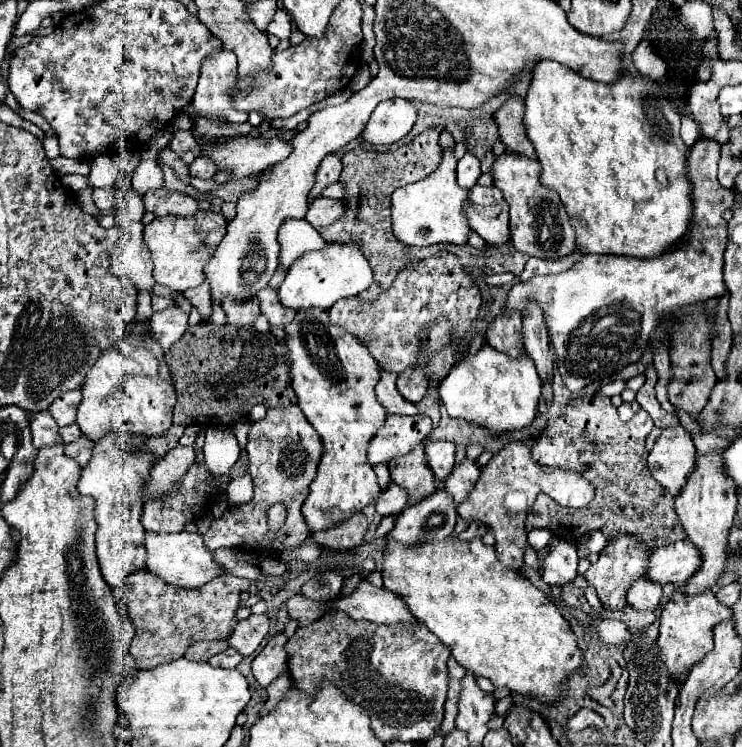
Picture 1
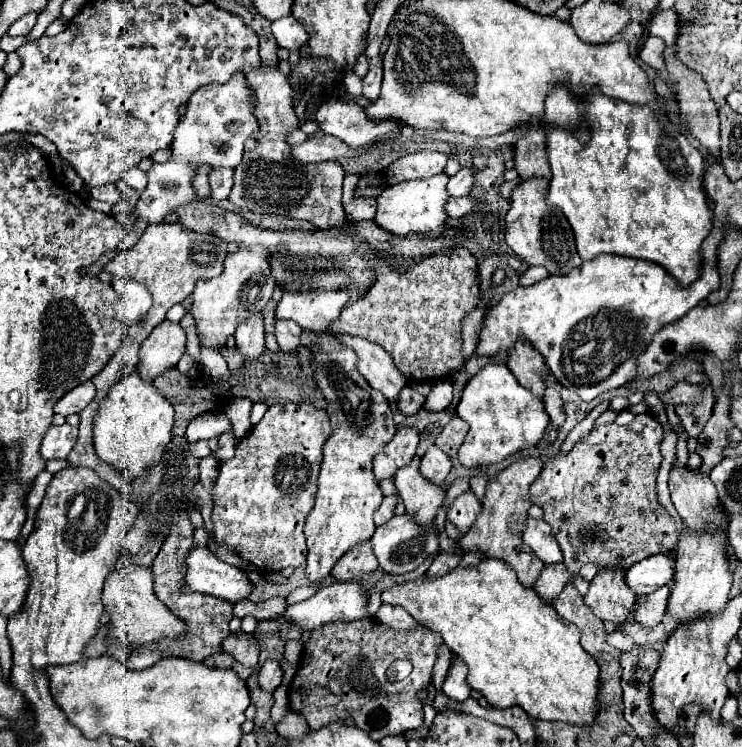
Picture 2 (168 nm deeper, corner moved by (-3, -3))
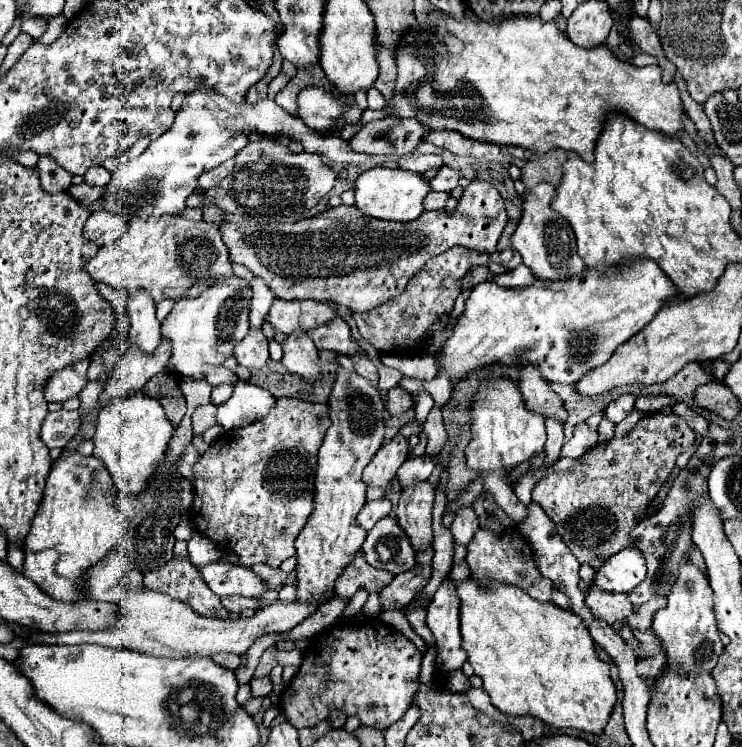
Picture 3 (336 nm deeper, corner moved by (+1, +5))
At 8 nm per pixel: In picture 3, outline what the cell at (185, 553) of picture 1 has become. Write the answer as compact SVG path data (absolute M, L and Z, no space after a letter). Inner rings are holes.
M217 560L217 562L197 566L197 570L203 576L205 584L217 596L241 594L241 596L259 598L265 592L263 582L245 566L237 566L237 564L231 564L225 560Z

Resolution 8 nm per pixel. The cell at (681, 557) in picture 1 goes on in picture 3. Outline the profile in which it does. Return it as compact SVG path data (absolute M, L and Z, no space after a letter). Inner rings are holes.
M631 546L603 562L595 574L593 584L609 592L631 592L645 580L645 576L645 558L641 556L641 550L635 550L635 546Z

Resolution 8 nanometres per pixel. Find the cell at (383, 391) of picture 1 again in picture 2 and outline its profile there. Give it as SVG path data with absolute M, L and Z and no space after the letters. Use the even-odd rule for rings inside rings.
M333 334L343 346L349 346L355 350L355 354L359 356L357 360L357 370L359 374L369 382L371 388L379 390L381 394L385 394L385 398L389 402L397 400L397 394L401 392L401 388L407 384L403 374L393 366L389 354L365 340L365 338L357 338L357 336L349 336L349 334Z

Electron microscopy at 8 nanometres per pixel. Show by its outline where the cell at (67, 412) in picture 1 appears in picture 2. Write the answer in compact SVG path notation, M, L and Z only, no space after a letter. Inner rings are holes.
M91 380L75 386L73 390L69 390L57 404L55 404L55 412L61 416L69 416L69 414L77 414L81 412L95 396L95 386Z

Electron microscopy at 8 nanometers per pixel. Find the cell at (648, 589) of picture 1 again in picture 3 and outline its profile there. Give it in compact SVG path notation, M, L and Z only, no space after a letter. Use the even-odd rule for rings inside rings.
M653 596L649 602L641 604L635 614L627 620L627 624L633 628L633 630L647 630L653 622L653 616L657 610L665 608L665 596Z

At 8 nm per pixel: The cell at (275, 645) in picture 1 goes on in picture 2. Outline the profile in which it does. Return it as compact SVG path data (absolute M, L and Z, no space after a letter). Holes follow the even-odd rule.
M269 660L263 664L263 668L259 672L259 686L265 692L275 692L275 688L281 684L281 678L283 678L283 670L281 670L279 662Z

